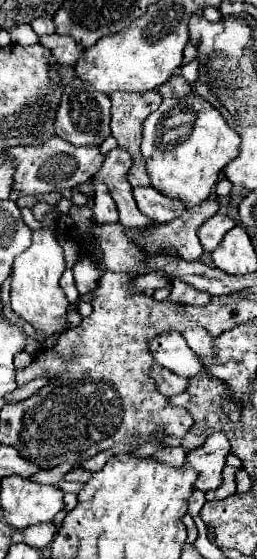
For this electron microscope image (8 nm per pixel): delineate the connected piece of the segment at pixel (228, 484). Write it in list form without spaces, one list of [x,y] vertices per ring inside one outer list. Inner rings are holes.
[[[225,467],[223,469],[223,485],[219,489],[213,489],[209,493],[205,493],[205,499],[207,501],[215,501],[215,499],[225,499],[229,495],[233,495],[235,491],[235,475],[237,475],[239,469],[233,469],[233,467]]]

